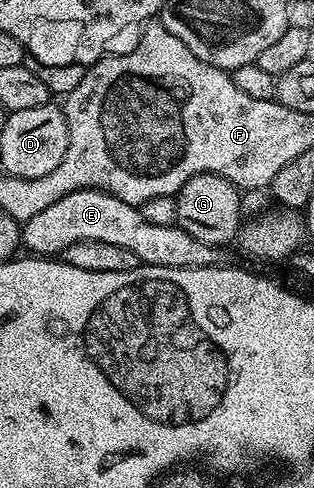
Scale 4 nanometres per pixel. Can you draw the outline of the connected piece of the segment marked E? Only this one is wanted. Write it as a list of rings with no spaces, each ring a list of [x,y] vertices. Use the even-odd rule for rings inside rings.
[[[74,191],[61,201],[53,201],[46,209],[41,209],[37,217],[29,217],[22,224],[23,241],[22,246],[27,247],[32,256],[35,257],[59,257],[62,256],[69,245],[81,241],[105,241],[105,245],[117,245],[121,249],[129,249],[139,258],[140,264],[148,267],[214,267],[224,262],[223,255],[218,246],[206,243],[200,239],[193,238],[190,233],[178,225],[153,225],[153,221],[145,221],[142,210],[134,203],[126,203],[117,197],[113,197],[108,191]]]

